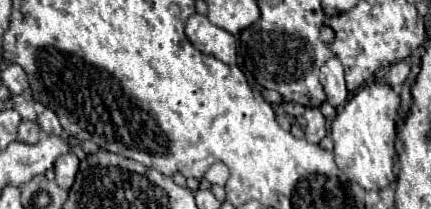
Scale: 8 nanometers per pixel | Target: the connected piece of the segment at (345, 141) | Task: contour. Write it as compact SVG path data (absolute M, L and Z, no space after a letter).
M375 82L371 86L361 88L339 110L339 114L331 122L331 138L335 142L335 150L333 150L335 162L337 162L337 166L341 166L341 170L345 170L345 174L351 182L357 182L365 190L381 190L381 188L389 186L395 180L395 174L393 174L393 166L395 166L393 142L395 142L397 116L399 116L399 94L395 94L391 86L387 86L383 82Z

